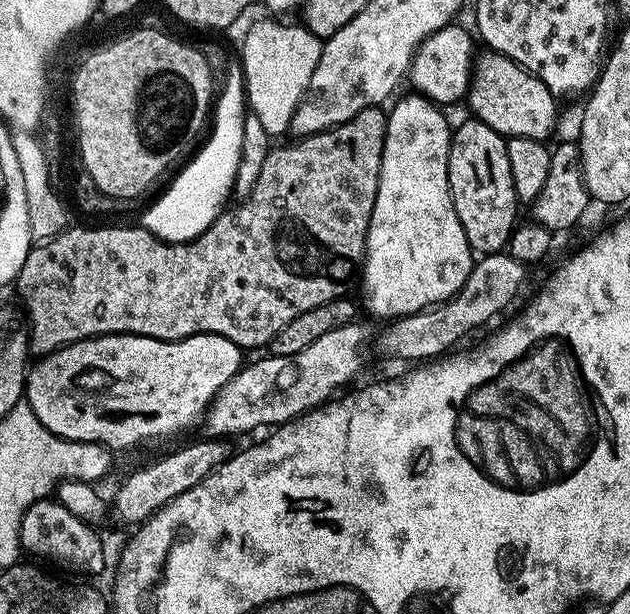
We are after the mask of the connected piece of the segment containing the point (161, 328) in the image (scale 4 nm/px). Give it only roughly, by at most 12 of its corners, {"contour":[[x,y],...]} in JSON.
{"contour":[[387,112],[272,147],[195,240],[36,243],[36,357],[97,336],[266,349],[348,295]]}

